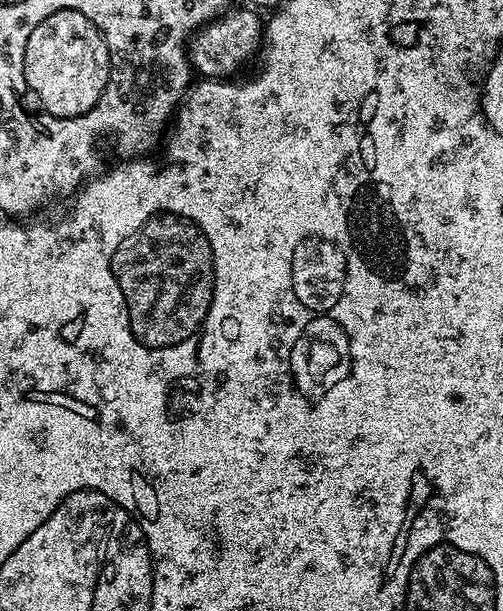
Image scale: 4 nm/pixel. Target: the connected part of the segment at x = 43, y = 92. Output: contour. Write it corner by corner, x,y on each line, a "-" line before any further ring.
26,46
26,71
30,83
36,87
42,105
46,107
46,113
58,123
72,125
72,121
78,121
80,117
74,117
74,113
90,115
98,107
98,93
102,85
108,85
108,49
105,47
27,47

